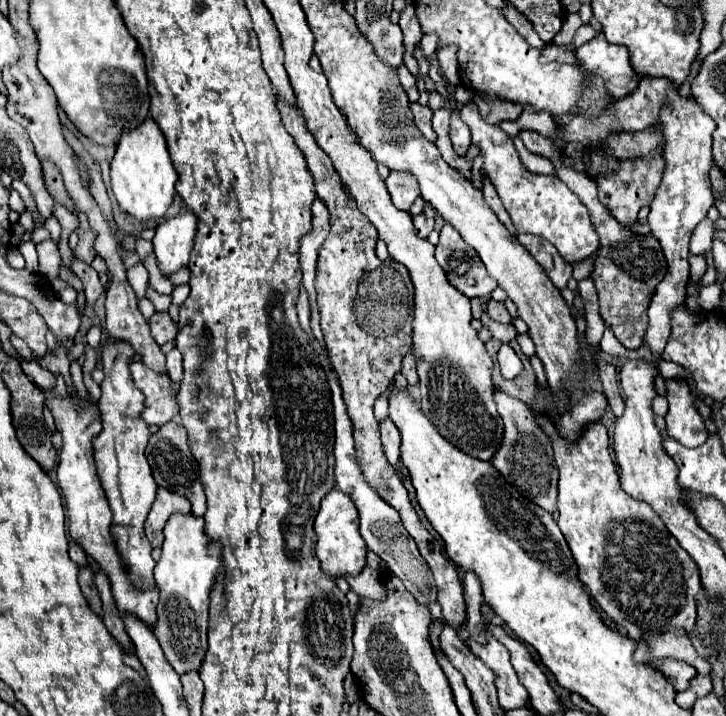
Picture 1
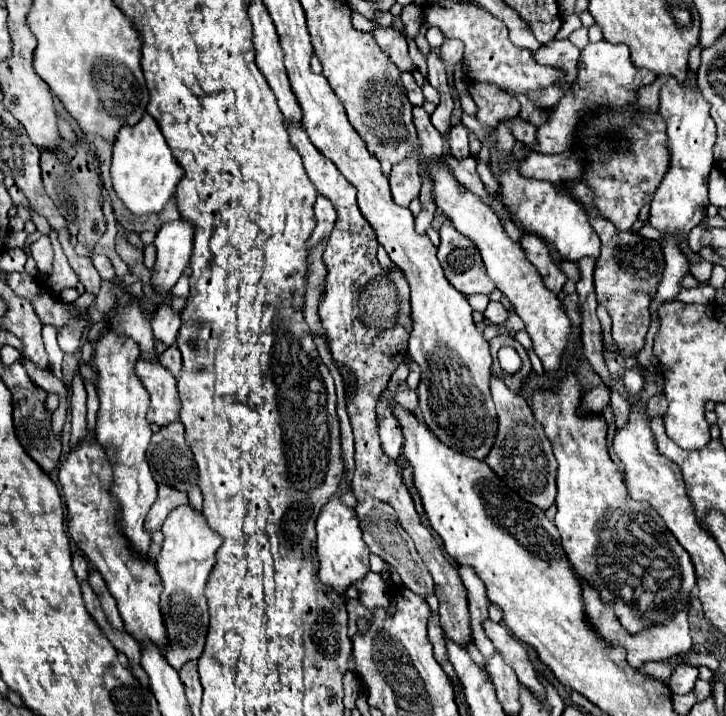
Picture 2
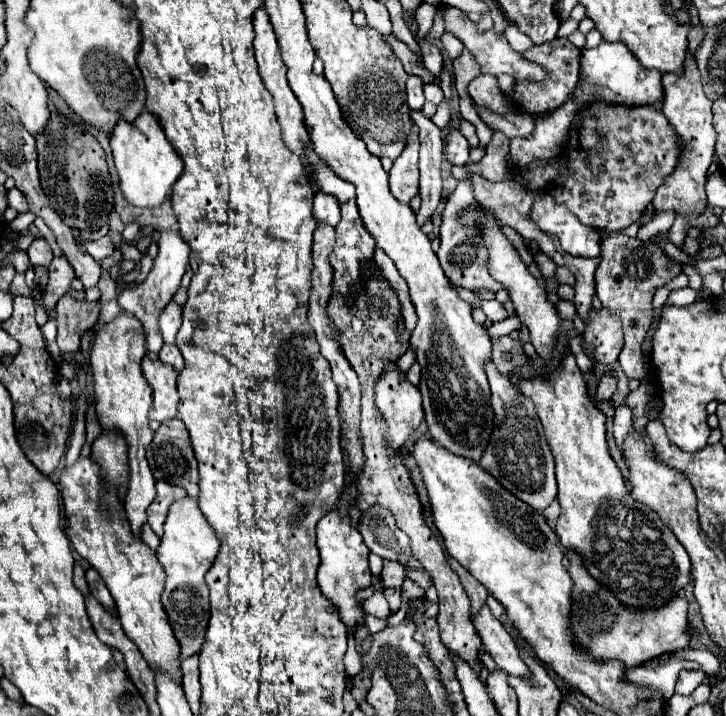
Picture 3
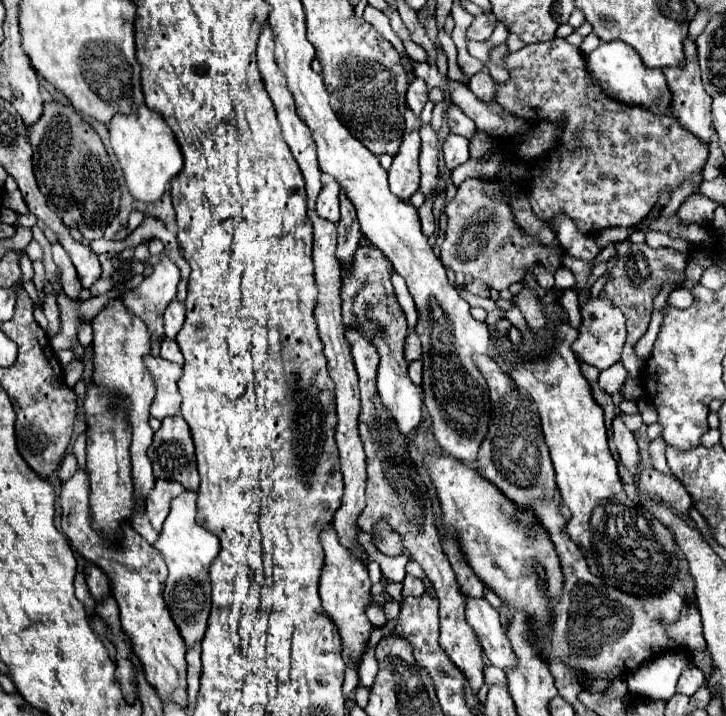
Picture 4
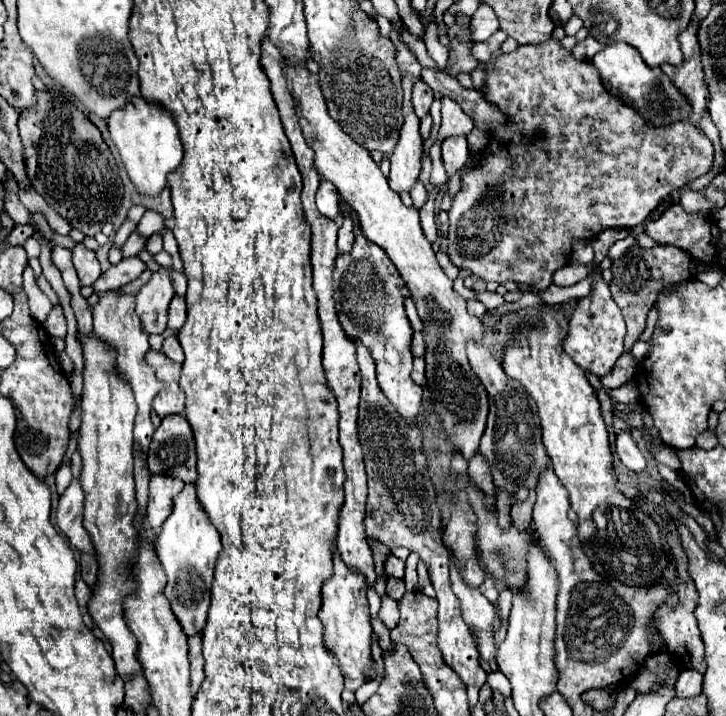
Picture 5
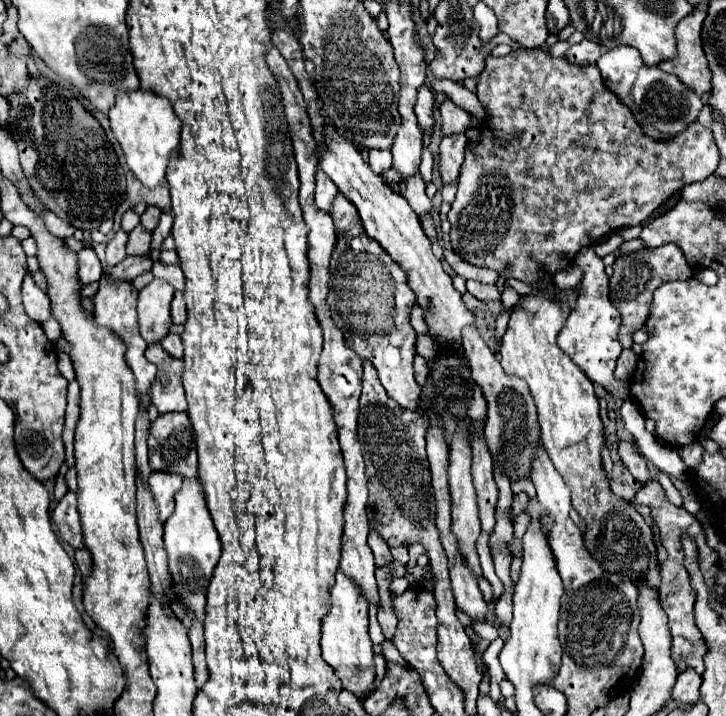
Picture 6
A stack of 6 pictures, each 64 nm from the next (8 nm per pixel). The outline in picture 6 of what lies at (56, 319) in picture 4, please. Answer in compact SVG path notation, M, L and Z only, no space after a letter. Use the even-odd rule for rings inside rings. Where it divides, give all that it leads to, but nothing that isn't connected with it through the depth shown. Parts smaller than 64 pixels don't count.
M50 318L50 320L46 320L44 324L42 324L42 330L46 332L46 336L54 342L54 340L58 340L58 338L62 338L62 330L60 330L60 324L54 320L54 318Z

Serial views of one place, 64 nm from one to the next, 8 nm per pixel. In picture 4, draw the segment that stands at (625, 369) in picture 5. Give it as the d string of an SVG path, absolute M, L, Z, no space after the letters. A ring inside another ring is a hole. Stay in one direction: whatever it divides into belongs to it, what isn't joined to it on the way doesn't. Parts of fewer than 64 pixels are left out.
M616 362L616 364L610 366L608 370L602 370L602 372L600 372L598 384L600 384L600 388L602 388L604 392L614 394L614 392L618 392L618 390L622 388L626 376L628 376L628 372L624 370L624 366L622 366L620 362Z

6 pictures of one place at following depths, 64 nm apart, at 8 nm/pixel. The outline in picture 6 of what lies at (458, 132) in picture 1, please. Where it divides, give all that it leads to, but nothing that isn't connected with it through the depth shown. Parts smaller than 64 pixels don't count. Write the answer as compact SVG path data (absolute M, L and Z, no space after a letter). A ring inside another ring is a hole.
M448 134L440 142L440 176L442 184L456 184L460 166L464 160L464 148L468 144L466 134Z

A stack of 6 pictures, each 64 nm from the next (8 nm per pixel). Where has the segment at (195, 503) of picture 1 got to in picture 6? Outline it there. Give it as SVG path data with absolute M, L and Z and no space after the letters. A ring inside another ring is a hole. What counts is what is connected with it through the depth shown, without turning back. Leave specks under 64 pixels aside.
M168 412L160 414L152 426L148 436L148 458L152 470L162 472L176 472L180 476L196 476L198 472L198 458L196 458L196 438L186 412Z

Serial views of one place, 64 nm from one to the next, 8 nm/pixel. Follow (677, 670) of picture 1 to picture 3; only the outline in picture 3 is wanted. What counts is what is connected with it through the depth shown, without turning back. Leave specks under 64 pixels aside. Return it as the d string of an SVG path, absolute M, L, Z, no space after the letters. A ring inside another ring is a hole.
M682 670L676 682L676 694L690 696L696 690L696 686L700 686L704 680L706 680L706 674L702 670Z

